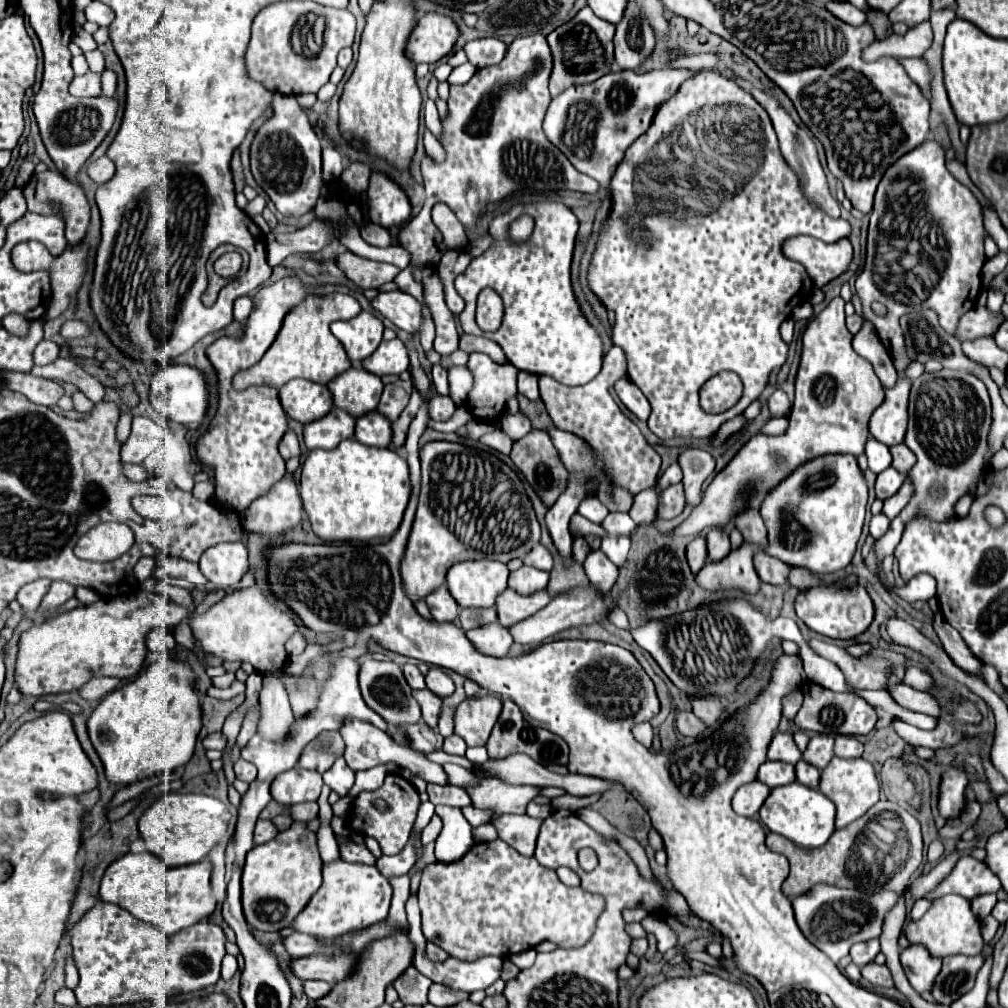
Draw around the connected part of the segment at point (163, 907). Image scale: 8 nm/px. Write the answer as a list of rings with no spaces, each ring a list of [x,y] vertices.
[[[129,852],[123,858],[115,860],[105,870],[105,878],[101,880],[99,886],[99,896],[103,902],[115,902],[117,906],[131,912],[135,918],[153,924],[165,936],[173,936],[175,932],[211,917],[216,924],[225,928],[228,925],[218,908],[223,904],[225,894],[223,898],[215,896],[215,890],[209,880],[211,870],[213,864],[209,860],[201,860],[189,866],[169,868],[159,856],[151,852],[141,852],[141,854]]]

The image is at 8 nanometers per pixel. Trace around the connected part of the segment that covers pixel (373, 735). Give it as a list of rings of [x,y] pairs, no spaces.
[[[349,720],[349,724],[345,724],[345,728],[341,728],[341,736],[345,740],[345,760],[353,772],[369,770],[369,768],[379,766],[383,762],[397,762],[399,766],[409,768],[415,776],[423,778],[425,782],[435,782],[435,784],[447,784],[449,782],[445,770],[439,764],[429,762],[421,752],[415,752],[409,746],[397,744],[387,732],[381,732],[373,724],[365,724],[361,720]]]

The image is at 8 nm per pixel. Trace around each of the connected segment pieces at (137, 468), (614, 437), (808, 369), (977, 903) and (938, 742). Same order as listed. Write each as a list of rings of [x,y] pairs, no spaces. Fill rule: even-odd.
[[[123,464],[123,474],[133,482],[147,480],[151,476],[151,472],[143,464]]]
[[[615,346],[603,358],[603,368],[597,378],[585,386],[563,386],[557,380],[542,375],[538,384],[540,397],[554,425],[561,430],[574,433],[585,439],[590,446],[605,456],[605,462],[619,486],[625,486],[633,496],[645,488],[653,488],[659,476],[659,454],[647,444],[639,428],[621,412],[611,396],[611,388],[619,378],[627,376],[625,352]],[[597,438],[597,440],[595,440]]]
[[[837,296],[829,302],[829,306],[819,316],[815,316],[809,322],[803,334],[803,350],[801,350],[801,362],[795,378],[795,402],[789,416],[789,428],[779,436],[765,436],[765,434],[751,436],[751,440],[745,442],[741,450],[733,456],[733,460],[729,462],[729,468],[723,468],[719,476],[713,478],[713,482],[705,490],[701,504],[691,512],[691,516],[681,526],[675,528],[673,534],[687,536],[687,534],[697,534],[705,528],[725,526],[737,512],[741,512],[741,508],[759,508],[761,500],[765,498],[765,492],[769,492],[773,484],[779,484],[789,472],[793,472],[793,468],[797,468],[797,464],[803,464],[813,456],[821,456],[821,454],[859,456],[863,452],[865,440],[869,436],[869,418],[873,410],[883,402],[885,394],[879,378],[873,372],[871,362],[861,358],[853,350],[851,346],[853,334],[847,330],[845,319],[845,301],[841,296]]]
[[[981,894],[981,896],[973,898],[973,900],[971,900],[971,906],[973,906],[975,916],[983,920],[987,914],[991,914],[995,902],[997,902],[997,896],[995,896],[995,894]]]
[[[895,720],[895,730],[909,744],[927,746],[927,748],[933,748],[933,750],[955,746],[961,740],[961,734],[951,724],[947,724],[945,720],[939,720],[939,726],[935,730],[919,730],[919,728],[909,726],[901,720]]]

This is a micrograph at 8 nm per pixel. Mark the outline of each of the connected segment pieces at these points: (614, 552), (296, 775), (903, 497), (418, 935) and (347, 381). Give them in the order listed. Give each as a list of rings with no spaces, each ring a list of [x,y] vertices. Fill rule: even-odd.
[[[611,512],[603,524],[605,538],[601,542],[601,550],[609,556],[609,560],[617,566],[623,566],[627,560],[627,552],[631,546],[631,530],[635,528],[629,512]]]
[[[291,768],[287,772],[281,772],[273,784],[271,784],[271,796],[279,804],[299,804],[299,802],[309,802],[317,800],[323,788],[321,774],[315,770],[305,770],[305,768]]]
[[[907,480],[895,496],[891,496],[891,498],[887,498],[887,500],[885,500],[883,514],[887,514],[887,516],[893,520],[893,518],[895,518],[895,516],[905,508],[905,506],[907,506],[907,502],[909,502],[911,494],[913,494],[913,490],[911,490],[911,484],[909,484],[909,480]]]
[[[409,896],[407,900],[407,916],[409,916],[409,940],[413,942],[415,946],[415,952],[413,952],[413,966],[423,974],[427,976],[429,980],[437,982],[437,984],[443,984],[443,986],[449,986],[453,990],[463,990],[463,992],[475,992],[475,990],[485,990],[489,988],[495,980],[499,980],[501,976],[501,970],[503,970],[503,960],[497,958],[497,956],[485,956],[485,958],[479,958],[479,960],[473,960],[473,962],[465,962],[465,960],[457,960],[457,958],[449,958],[445,962],[433,962],[429,960],[429,956],[425,954],[425,936],[421,932],[421,914],[419,914],[419,906],[417,906],[417,898],[415,896]]]
[[[351,366],[349,370],[333,378],[327,388],[333,394],[337,408],[343,408],[359,418],[361,414],[377,408],[383,392],[383,382],[379,376],[367,372],[365,368]]]

